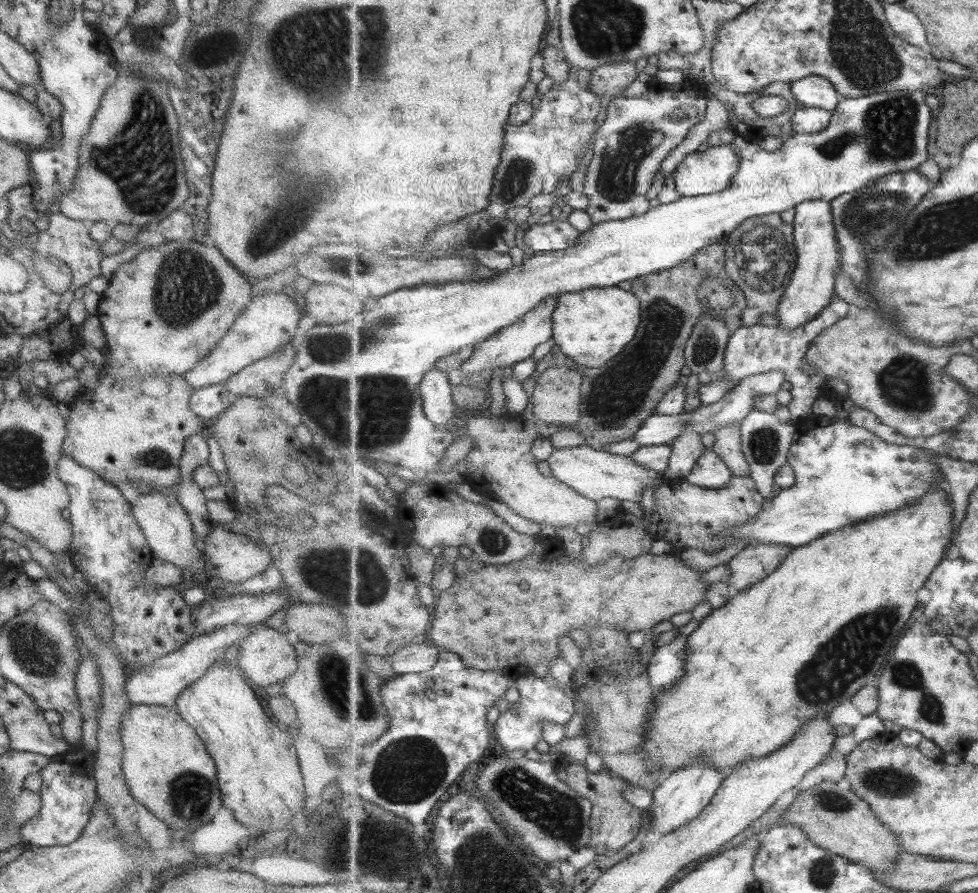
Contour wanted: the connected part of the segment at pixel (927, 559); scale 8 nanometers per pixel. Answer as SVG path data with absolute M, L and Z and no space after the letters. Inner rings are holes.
M945 482L941 485L933 485L929 493L925 493L921 499L913 501L907 507L889 511L879 518L847 525L837 531L823 535L820 539L814 540L804 547L793 549L782 566L773 574L742 593L734 594L726 606L714 610L705 620L702 620L699 628L687 638L685 676L679 682L675 682L671 689L655 694L655 708L649 714L647 740L641 746L643 747L641 753L645 753L647 759L651 759L651 761L659 761L661 770L669 770L669 772L689 767L695 761L707 761L713 767L717 767L721 773L725 773L726 779L733 774L737 765L749 759L765 757L787 746L795 739L797 731L807 721L815 719L821 713L831 713L840 704L852 699L867 684L867 680L871 676L880 678L887 664L885 660L889 660L891 657L898 640L902 637L902 631L906 628L905 624L909 622L913 610L919 604L919 600L917 600L919 590L925 586L935 568L945 558L947 544L953 538L953 514L955 514L955 509L953 509L951 495L947 492L947 489ZM821 646L831 646L831 648L827 652L823 652L825 656L821 654L819 658L813 658L813 652L821 652Z

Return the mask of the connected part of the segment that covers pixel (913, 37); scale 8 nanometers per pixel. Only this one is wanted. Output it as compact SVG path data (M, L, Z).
M884 3L884 8L889 24L903 40L923 50L930 50L925 25L913 11L905 8L902 3Z

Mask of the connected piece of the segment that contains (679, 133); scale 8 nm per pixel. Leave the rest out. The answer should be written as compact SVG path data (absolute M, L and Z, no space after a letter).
M691 81L675 86L661 88L659 92L649 92L637 97L615 97L607 104L607 118L598 127L596 138L593 140L592 159L587 166L583 192L590 198L587 212L594 224L610 220L621 220L647 214L653 207L647 192L653 187L656 174L660 172L663 160L669 153L679 147L693 126L700 124L707 115L707 97L701 97L692 87Z

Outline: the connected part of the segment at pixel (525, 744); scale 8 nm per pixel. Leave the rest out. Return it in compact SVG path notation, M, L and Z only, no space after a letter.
M532 674L519 679L519 700L511 702L512 709L500 714L494 723L494 741L505 750L536 750L539 741L543 739L542 721L555 721L557 724L567 724L575 717L575 702L571 696L563 692L563 687L551 686L541 677Z

